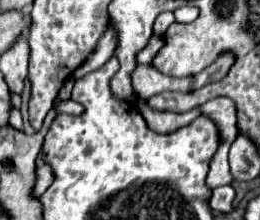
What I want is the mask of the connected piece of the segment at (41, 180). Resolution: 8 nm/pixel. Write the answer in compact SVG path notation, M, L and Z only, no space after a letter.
M41 164L41 166L37 166L37 170L35 170L35 186L33 186L33 194L43 194L49 186L51 186L51 182L53 182L53 172L51 172L51 168L47 166L47 164Z

